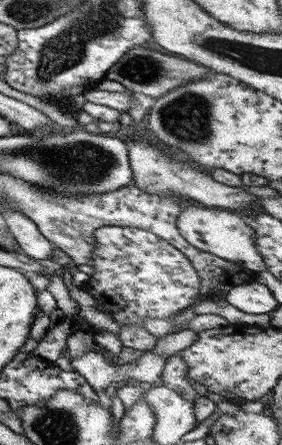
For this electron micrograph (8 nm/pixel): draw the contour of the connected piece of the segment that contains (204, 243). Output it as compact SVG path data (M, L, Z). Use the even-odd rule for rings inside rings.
M184 205L176 216L178 234L200 251L206 251L226 261L238 262L251 272L264 271L265 267L256 249L254 231L242 214L221 208L190 207Z

